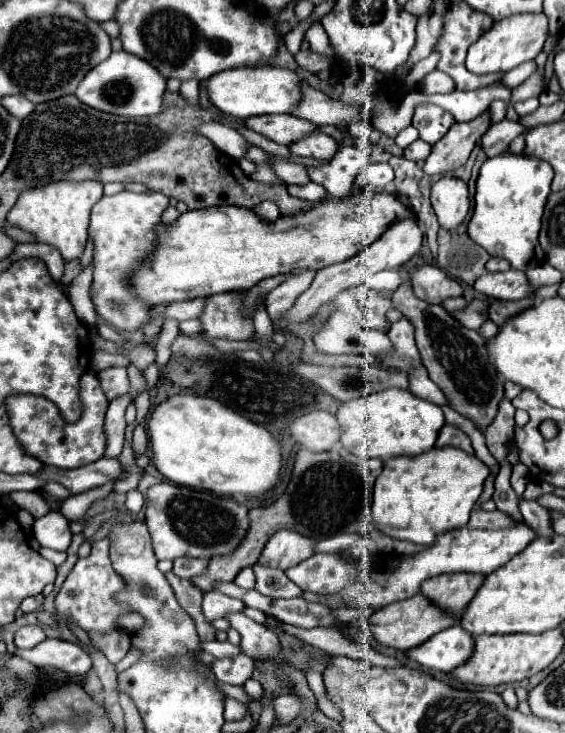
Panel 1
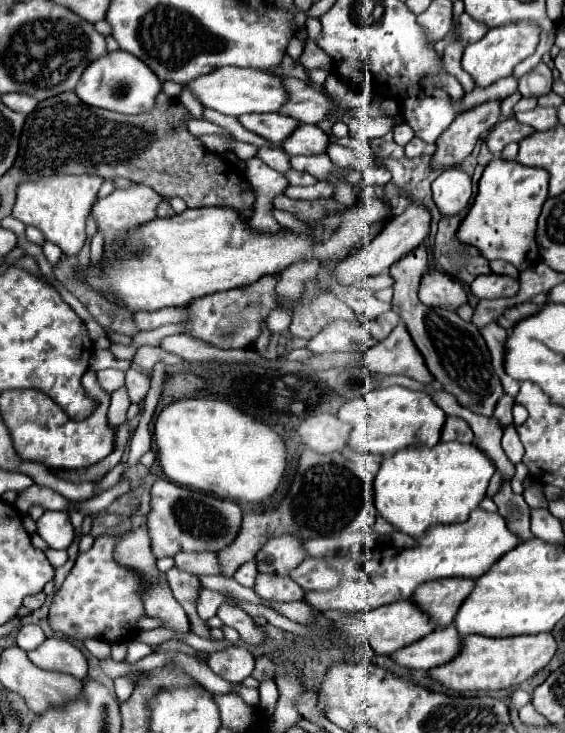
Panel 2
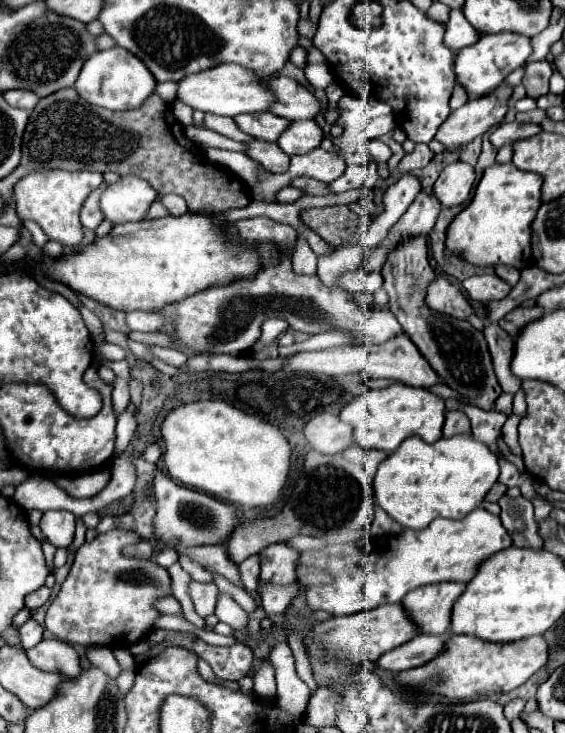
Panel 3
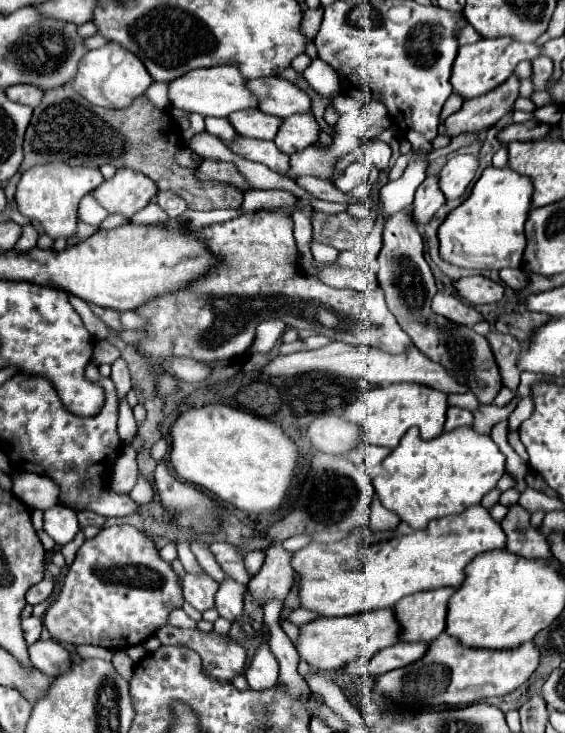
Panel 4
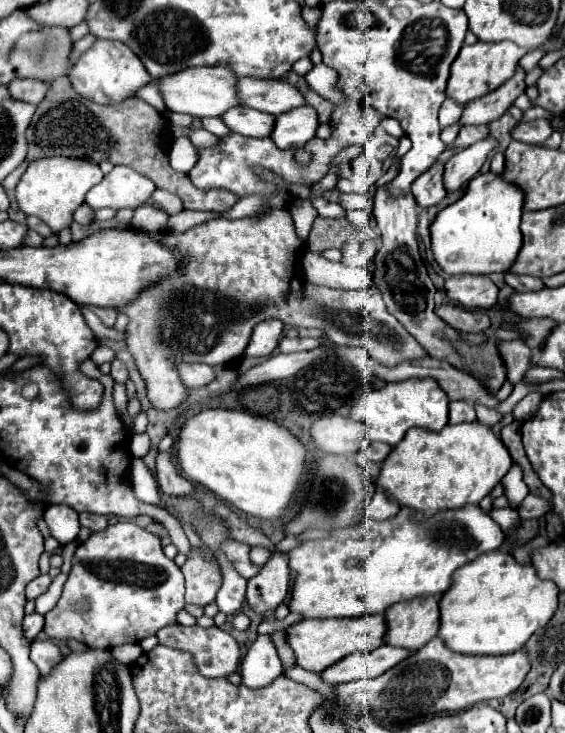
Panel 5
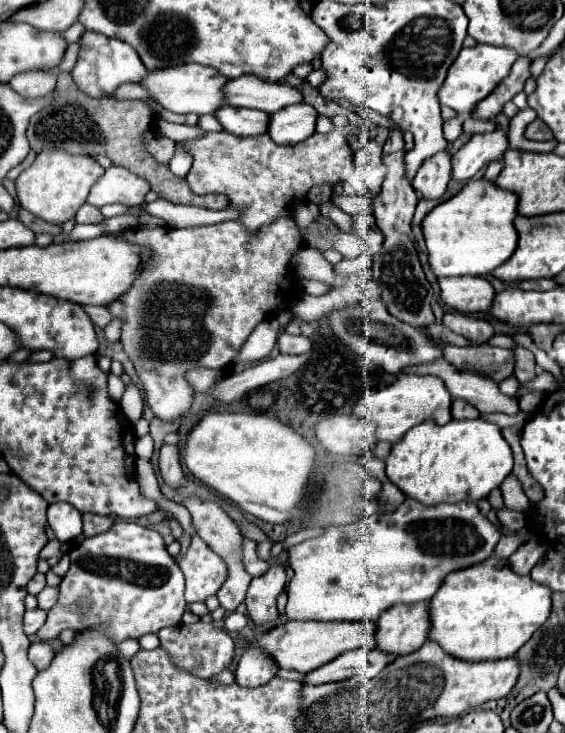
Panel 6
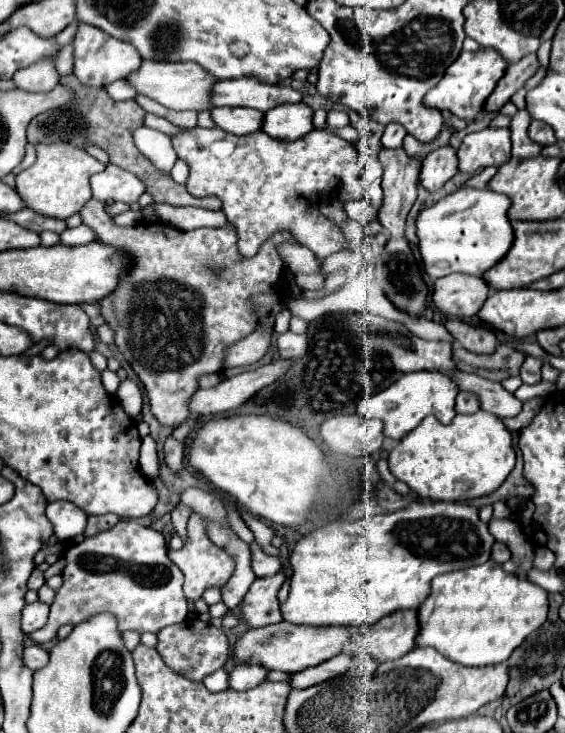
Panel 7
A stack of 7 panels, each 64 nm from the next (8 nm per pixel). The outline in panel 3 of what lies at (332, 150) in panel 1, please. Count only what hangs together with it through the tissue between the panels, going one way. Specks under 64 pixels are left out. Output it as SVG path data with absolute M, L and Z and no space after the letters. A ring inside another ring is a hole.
M298 120L288 126L288 130L280 136L278 146L286 154L308 154L310 150L318 148L324 140L320 126L314 120Z

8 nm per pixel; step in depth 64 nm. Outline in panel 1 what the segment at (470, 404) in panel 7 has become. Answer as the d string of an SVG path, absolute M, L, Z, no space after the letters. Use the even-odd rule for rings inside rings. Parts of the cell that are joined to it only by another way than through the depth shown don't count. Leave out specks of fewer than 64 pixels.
M444 424L438 434L436 448L444 448L444 446L456 446L460 450L466 450L468 454L474 454L470 438L458 426L452 426L452 424Z

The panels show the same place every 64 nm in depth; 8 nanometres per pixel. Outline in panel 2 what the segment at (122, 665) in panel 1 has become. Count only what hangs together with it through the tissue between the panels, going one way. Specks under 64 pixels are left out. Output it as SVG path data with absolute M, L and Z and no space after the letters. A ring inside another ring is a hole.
M133 640L128 645L125 662L135 663L151 653L151 647L140 641Z

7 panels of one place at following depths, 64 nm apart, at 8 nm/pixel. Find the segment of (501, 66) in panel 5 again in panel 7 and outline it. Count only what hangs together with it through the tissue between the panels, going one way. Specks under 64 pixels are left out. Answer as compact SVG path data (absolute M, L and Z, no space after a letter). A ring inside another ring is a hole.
M480 48L476 52L462 52L456 58L456 62L448 66L448 70L446 70L444 78L440 80L440 84L434 90L428 92L426 104L436 106L440 110L450 110L458 118L470 122L480 114L486 98L492 94L498 80L504 76L506 68L508 68L508 60L504 60L500 56L500 52L496 52L496 50Z

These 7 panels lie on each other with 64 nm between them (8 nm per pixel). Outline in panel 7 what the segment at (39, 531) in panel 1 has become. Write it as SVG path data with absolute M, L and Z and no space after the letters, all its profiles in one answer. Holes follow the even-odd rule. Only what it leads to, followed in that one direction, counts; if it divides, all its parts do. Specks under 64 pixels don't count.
M50 502L46 508L46 516L52 522L54 536L60 542L70 542L80 536L86 526L86 514L72 502Z

